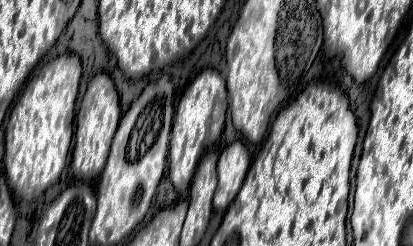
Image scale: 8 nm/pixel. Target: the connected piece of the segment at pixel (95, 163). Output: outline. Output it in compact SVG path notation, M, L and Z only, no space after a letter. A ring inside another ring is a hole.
M98 72L90 80L80 110L76 114L76 140L72 152L72 172L76 178L96 180L100 176L106 164L110 142L118 128L118 120L120 120L120 102L118 102L118 92L114 88L114 82L106 72Z

